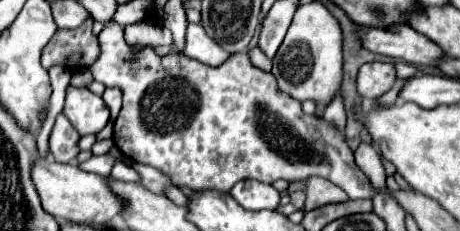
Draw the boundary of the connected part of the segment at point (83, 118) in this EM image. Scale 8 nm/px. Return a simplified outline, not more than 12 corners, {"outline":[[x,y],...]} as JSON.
{"outline":[[68,85],[62,113],[80,135],[102,131],[110,111],[86,87]]}

